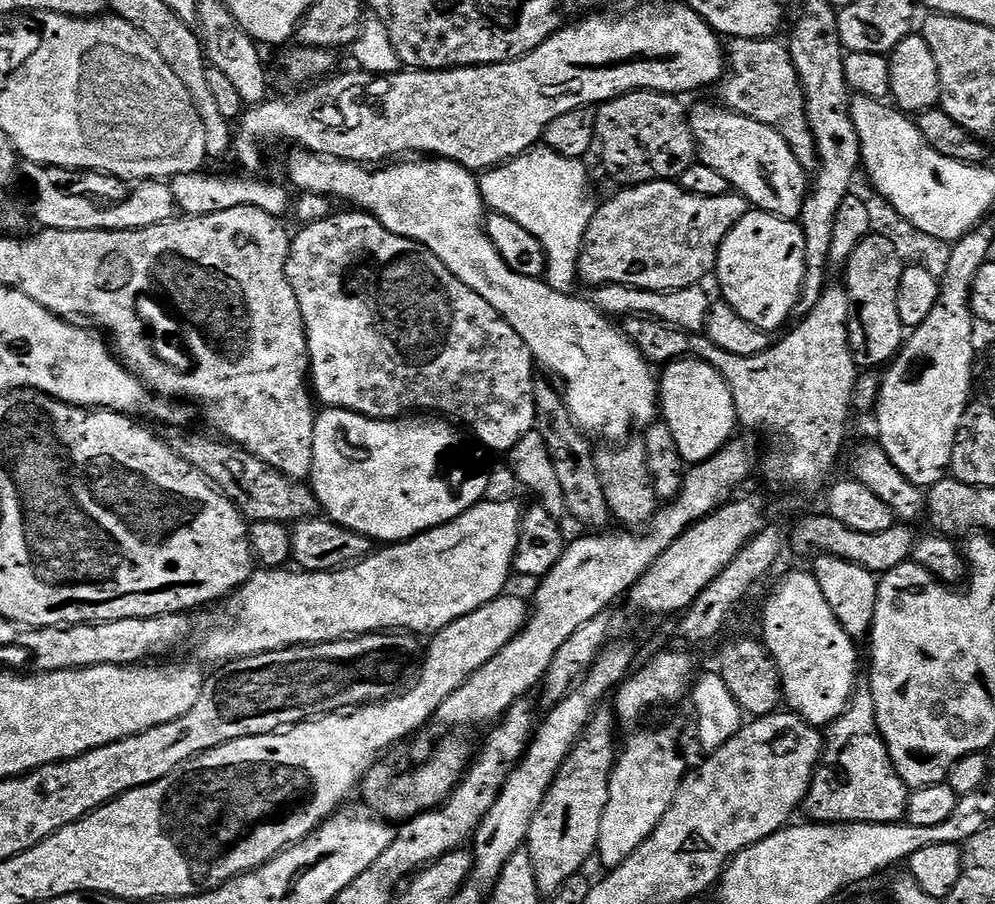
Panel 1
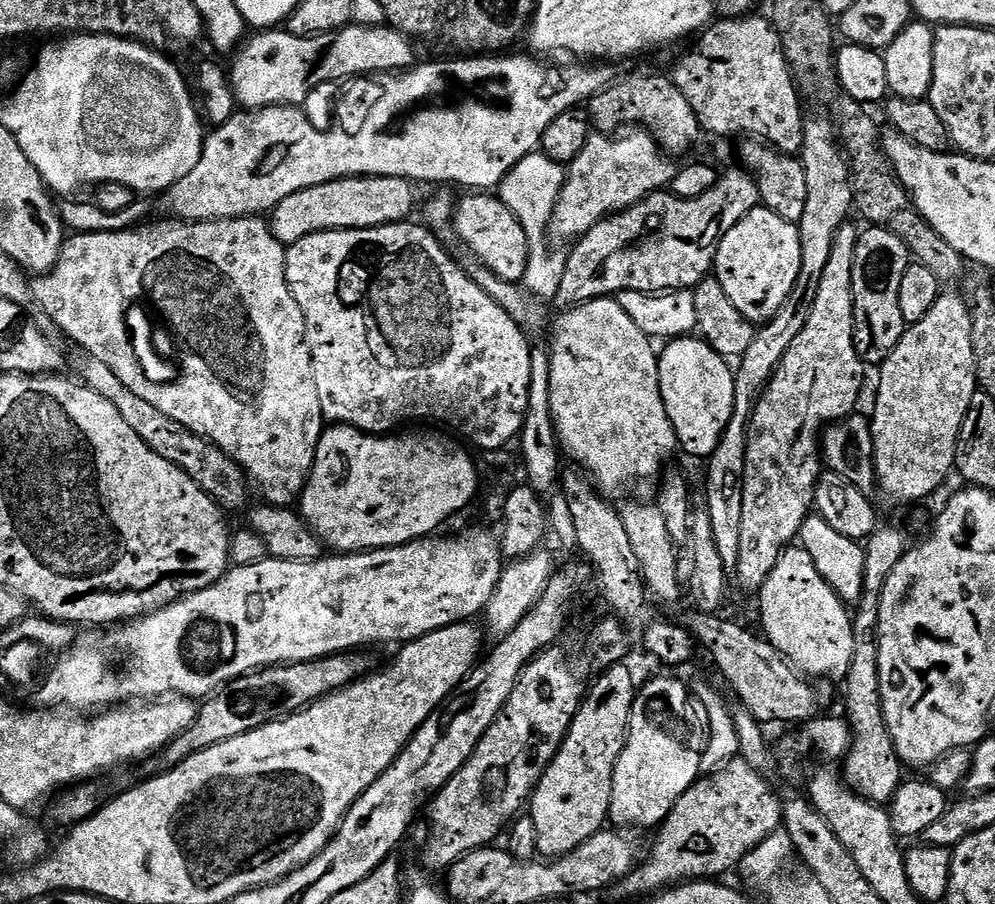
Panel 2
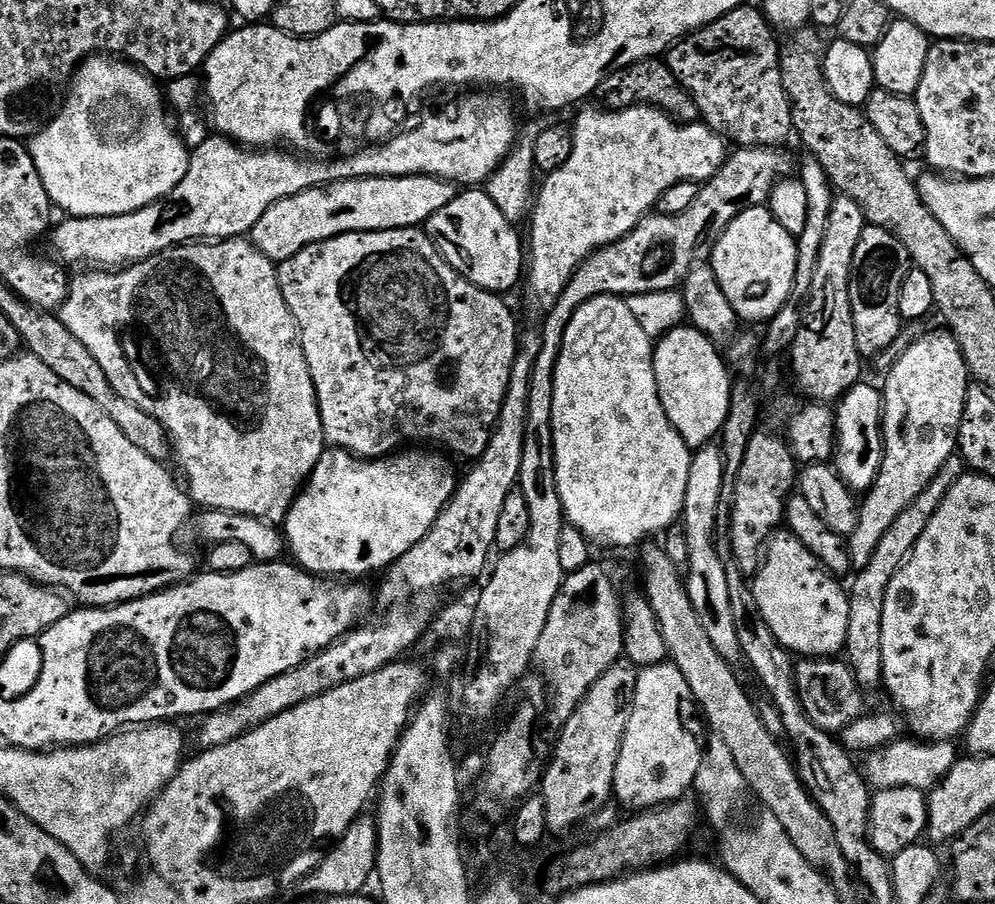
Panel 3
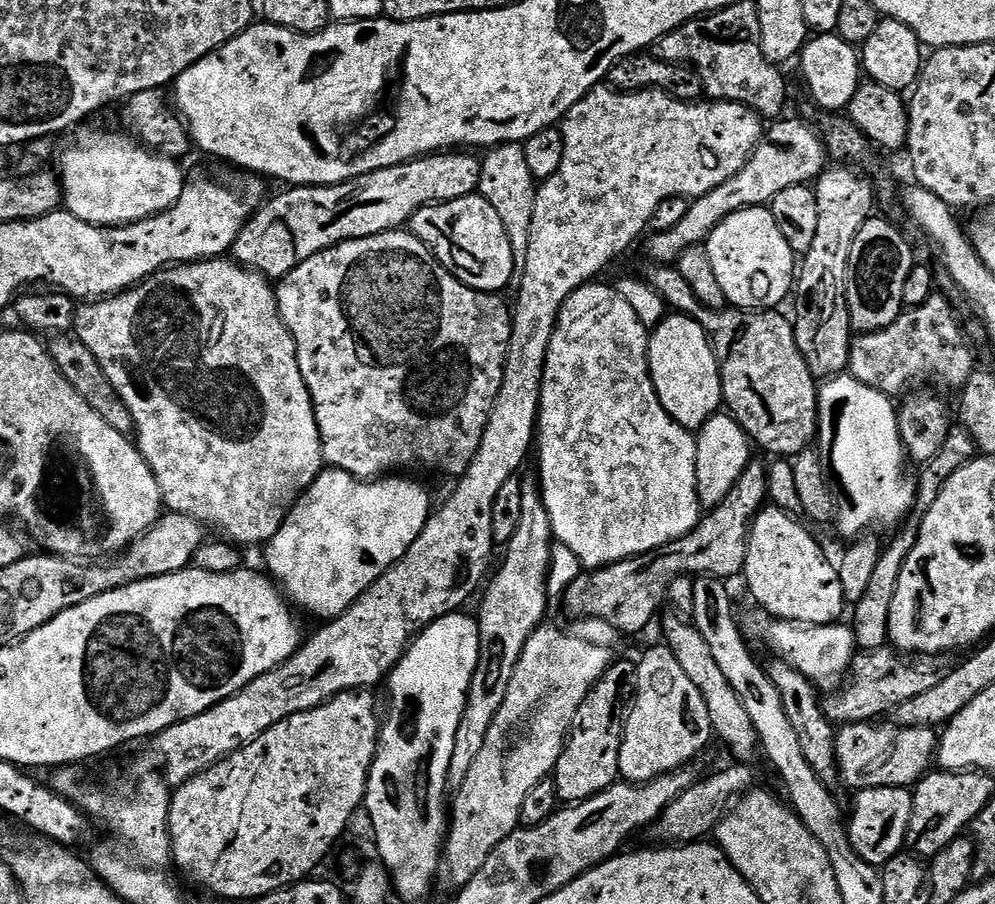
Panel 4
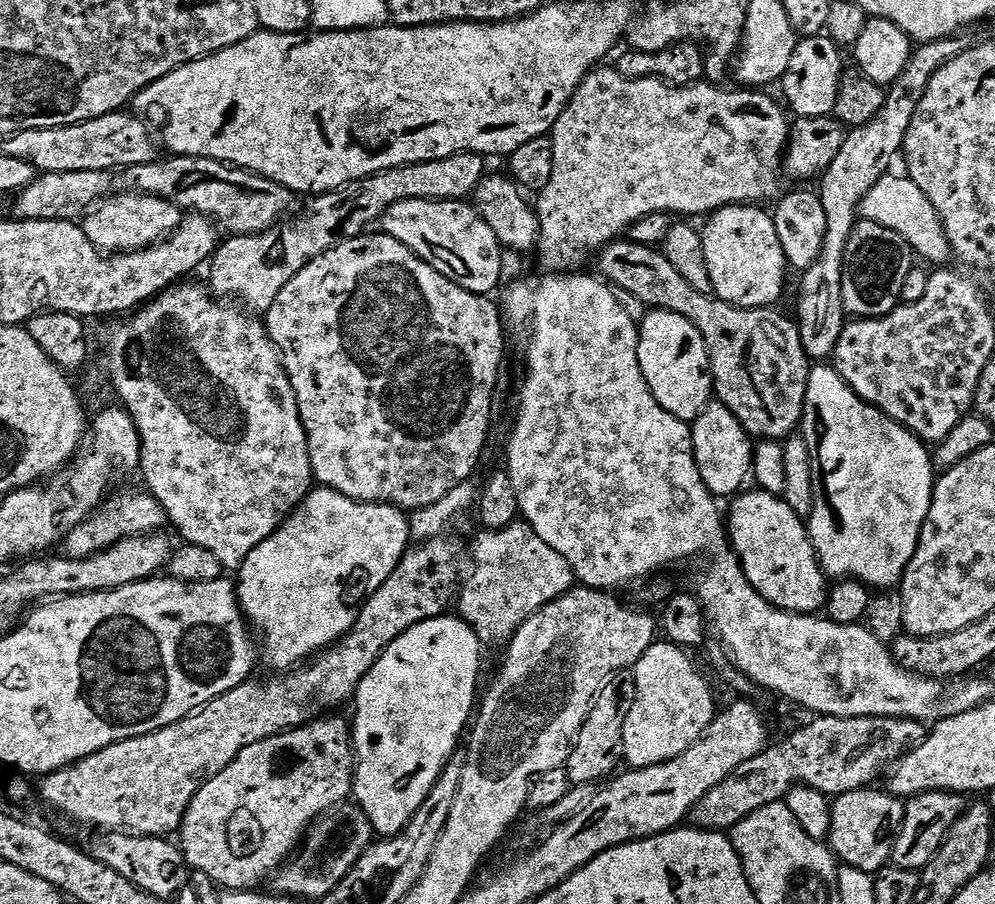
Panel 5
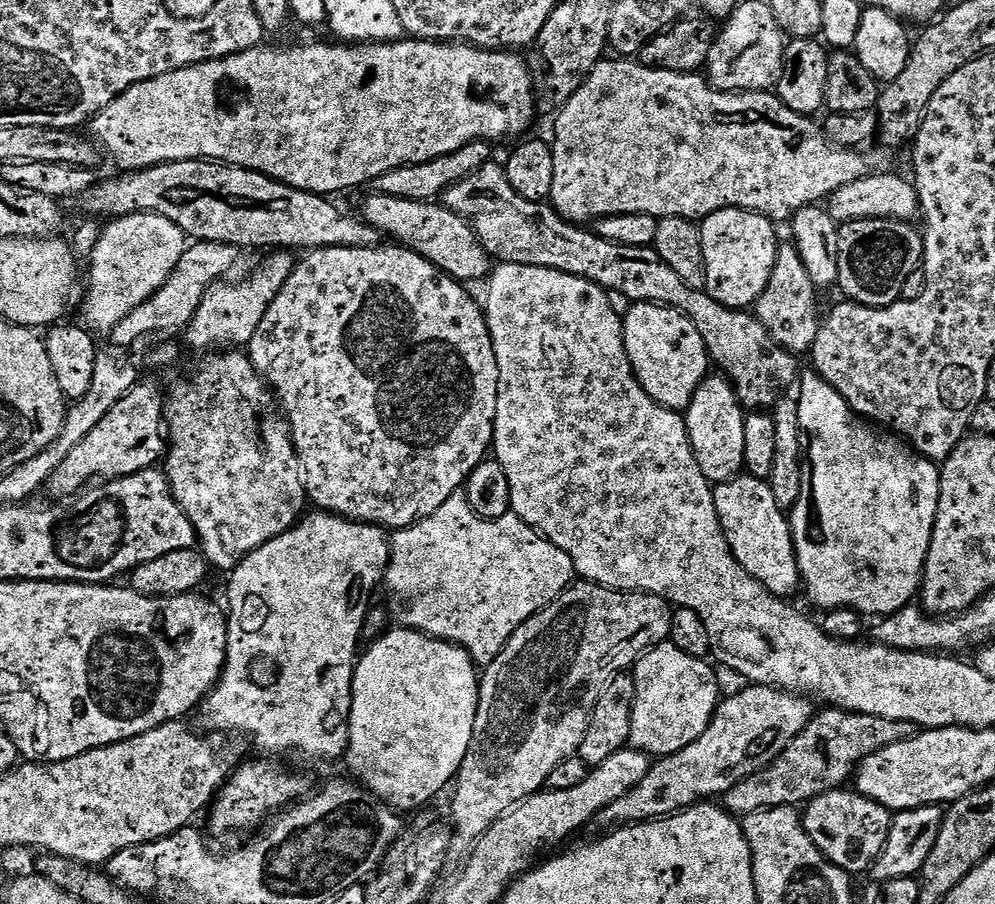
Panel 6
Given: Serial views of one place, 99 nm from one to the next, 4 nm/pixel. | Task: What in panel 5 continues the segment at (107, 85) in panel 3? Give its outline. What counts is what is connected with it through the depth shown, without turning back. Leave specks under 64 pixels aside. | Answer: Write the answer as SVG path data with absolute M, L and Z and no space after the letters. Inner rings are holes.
M128 190L123 194L113 195L103 201L91 214L84 217L82 227L86 238L94 242L94 246L105 254L119 254L122 252L139 252L142 248L149 248L151 244L158 244L161 240L175 232L182 219L182 209L177 204L171 204L169 200L163 200L160 196L146 196Z

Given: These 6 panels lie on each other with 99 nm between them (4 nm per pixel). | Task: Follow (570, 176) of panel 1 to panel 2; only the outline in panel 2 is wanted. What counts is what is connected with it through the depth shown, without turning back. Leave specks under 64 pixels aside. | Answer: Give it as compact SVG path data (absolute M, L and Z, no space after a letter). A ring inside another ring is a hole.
M537 150L522 158L522 162L518 162L518 166L514 166L510 174L506 174L504 181L498 185L500 201L511 210L514 218L518 218L522 230L526 230L528 265L522 284L528 295L540 302L555 301L558 286L562 286L565 257L555 256L548 249L548 244L550 245L548 223L552 221L554 206L564 185L565 175L565 165L546 158L543 152Z

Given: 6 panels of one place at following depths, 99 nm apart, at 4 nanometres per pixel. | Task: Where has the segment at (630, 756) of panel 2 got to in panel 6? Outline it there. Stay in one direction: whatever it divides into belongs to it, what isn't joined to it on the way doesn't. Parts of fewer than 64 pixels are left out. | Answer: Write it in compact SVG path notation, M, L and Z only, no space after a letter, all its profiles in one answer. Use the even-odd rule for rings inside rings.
M665 642L649 648L634 665L636 697L630 722L631 747L650 758L663 758L681 752L710 726L721 699L716 672L707 659L682 654L678 646Z

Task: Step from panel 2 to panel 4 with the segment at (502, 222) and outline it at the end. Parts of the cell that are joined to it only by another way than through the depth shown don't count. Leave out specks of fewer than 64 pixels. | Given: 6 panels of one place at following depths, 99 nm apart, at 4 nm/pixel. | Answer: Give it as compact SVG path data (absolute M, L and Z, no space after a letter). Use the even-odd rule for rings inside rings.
M479 194L419 208L412 215L410 231L436 255L436 261L467 288L500 294L503 288L509 287L514 272L510 238L498 212Z

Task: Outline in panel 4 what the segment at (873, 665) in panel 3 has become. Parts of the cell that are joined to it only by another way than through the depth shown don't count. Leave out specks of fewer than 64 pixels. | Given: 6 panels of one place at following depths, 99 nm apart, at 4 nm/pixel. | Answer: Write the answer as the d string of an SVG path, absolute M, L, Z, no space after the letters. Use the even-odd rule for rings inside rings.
M953 426L949 428L945 440L942 441L938 454L934 454L934 458L930 458L925 464L919 465L920 476L915 477L916 503L913 504L910 515L903 521L902 527L895 533L897 536L889 544L887 541L886 547L881 551L878 567L875 568L870 578L866 594L862 594L862 598L858 598L858 602L851 609L850 627L856 639L857 649L873 652L874 649L883 648L889 643L890 602L894 602L894 593L898 591L898 578L902 574L902 566L906 566L906 558L916 545L916 539L920 533L920 522L934 506L934 498L942 494L942 486L946 486L946 482L950 482L950 478L954 478L954 474L958 474L962 466L977 459L977 456L978 449L974 438L970 438L970 434L962 426Z

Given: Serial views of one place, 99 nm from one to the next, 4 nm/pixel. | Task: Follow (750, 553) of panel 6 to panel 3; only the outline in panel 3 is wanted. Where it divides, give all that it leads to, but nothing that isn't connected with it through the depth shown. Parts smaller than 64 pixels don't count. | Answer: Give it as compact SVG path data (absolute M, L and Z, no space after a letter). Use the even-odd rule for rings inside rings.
M788 530L777 531L766 545L766 551L762 556L762 563L756 569L754 579L750 584L751 590L754 594L755 601L758 602L758 608L761 611L762 618L766 618L766 626L770 626L770 630L774 630L774 638L778 638L778 642L782 642L784 648L787 648L789 652L800 658L836 658L843 653L844 643L846 642L846 626L850 626L850 602L848 601L845 585L842 586L839 584L841 581L820 564L819 558L812 554L802 544L799 538L793 536Z

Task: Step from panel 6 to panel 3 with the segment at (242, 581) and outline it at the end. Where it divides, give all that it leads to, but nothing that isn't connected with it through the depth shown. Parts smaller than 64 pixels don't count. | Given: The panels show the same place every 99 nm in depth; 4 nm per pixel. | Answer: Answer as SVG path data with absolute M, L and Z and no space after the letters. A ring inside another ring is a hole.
M329 447L320 456L311 476L300 490L291 510L282 521L286 548L291 559L305 572L325 578L368 578L371 572L383 573L402 554L406 554L434 526L438 514L452 500L458 472L432 452L400 450L391 456L361 458L344 448Z

